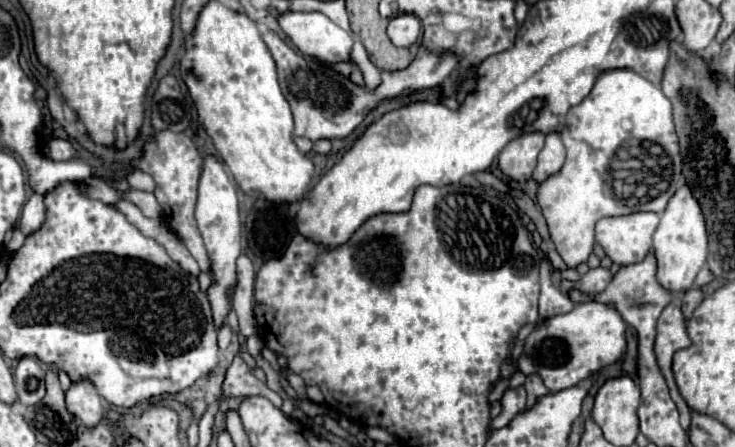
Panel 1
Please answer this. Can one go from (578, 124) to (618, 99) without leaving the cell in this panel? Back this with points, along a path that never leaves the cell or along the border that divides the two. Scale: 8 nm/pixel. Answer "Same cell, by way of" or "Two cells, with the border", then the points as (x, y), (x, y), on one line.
Same cell, by way of (583, 130), (606, 124)

